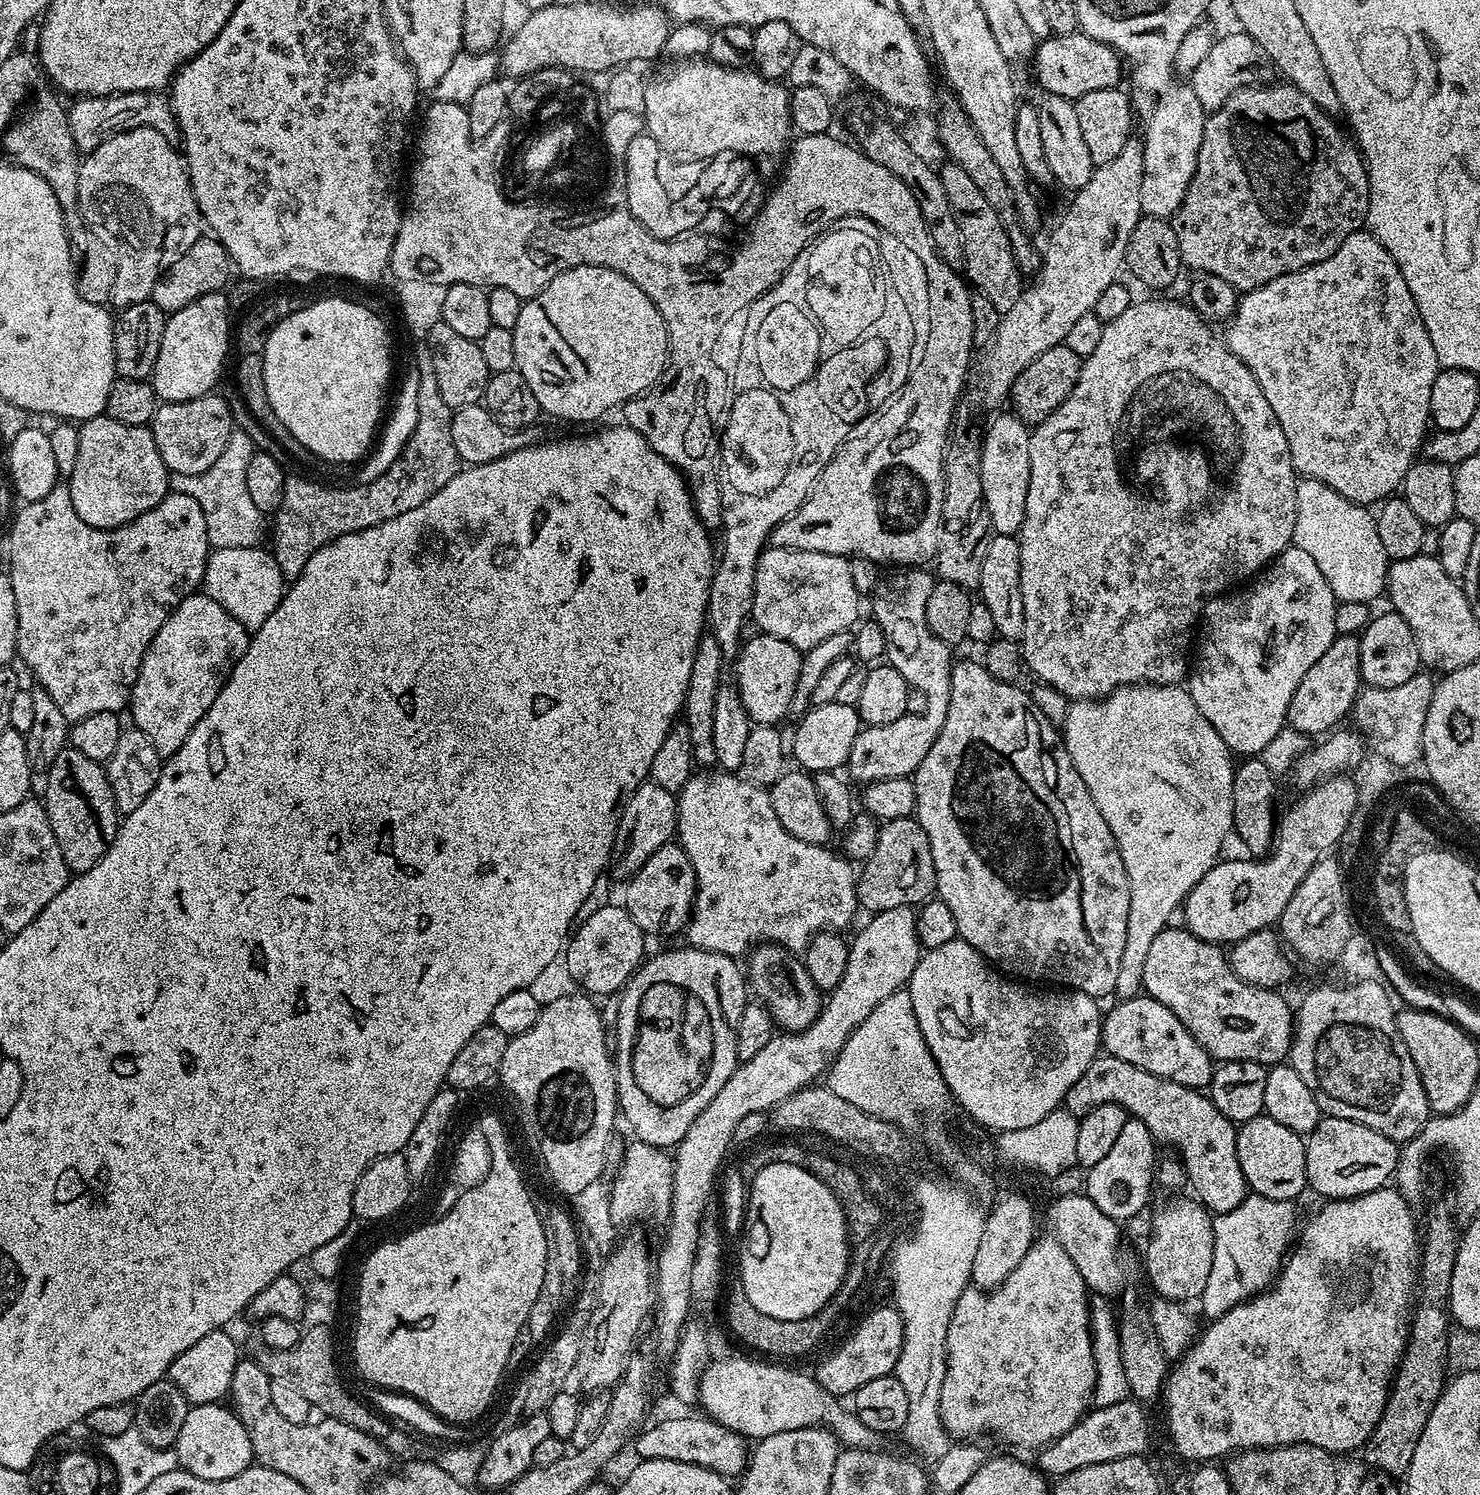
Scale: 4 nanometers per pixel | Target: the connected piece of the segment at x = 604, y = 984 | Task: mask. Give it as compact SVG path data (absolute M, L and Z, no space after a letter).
M604 904L601 908L594 909L592 913L589 911L571 933L562 956L573 981L579 987L581 984L585 988L581 989L593 997L608 996L611 992L619 993L631 980L646 956L646 951L644 952L646 934L640 929L638 922L630 918L627 908L616 904Z

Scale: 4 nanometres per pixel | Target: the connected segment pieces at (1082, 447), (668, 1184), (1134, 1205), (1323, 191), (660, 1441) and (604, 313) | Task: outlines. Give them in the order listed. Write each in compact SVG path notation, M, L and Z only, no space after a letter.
M1137 299L1130 305L1122 315L1114 318L1114 322L1105 324L1102 330L1102 339L1098 341L1098 347L1094 349L1094 354L1083 357L1078 382L1074 390L1046 418L1042 423L1035 425L1031 429L1030 438L1030 490L1026 490L1026 518L1022 522L1018 533L1020 542L1020 589L1022 590L1022 614L1024 615L1024 633L1020 635L1018 641L1020 650L1024 654L1024 662L1027 671L1033 672L1044 684L1049 684L1056 692L1068 696L1069 701L1073 700L1102 700L1110 695L1116 688L1124 688L1128 684L1175 684L1179 685L1187 677L1190 671L1190 656L1188 651L1194 648L1194 632L1192 627L1197 627L1198 621L1204 615L1204 609L1208 606L1208 601L1213 596L1227 593L1235 589L1241 582L1248 582L1257 574L1264 571L1285 548L1292 544L1294 534L1294 522L1296 521L1296 482L1298 473L1292 459L1290 458L1290 446L1286 442L1286 434L1282 434L1282 426L1278 418L1274 418L1274 410L1270 402L1266 402L1266 394L1262 394L1262 386L1250 374L1248 367L1240 361L1228 349L1227 343L1220 340L1208 328L1203 316L1197 314L1187 303L1179 304L1176 300L1140 300Z
M633 1139L631 1143L625 1147L624 1156L620 1159L620 1163L615 1165L616 1177L613 1178L612 1182L610 1181L610 1187L608 1188L612 1220L616 1226L622 1226L622 1224L632 1226L635 1225L632 1224L635 1220L652 1220L655 1216L663 1217L672 1205L673 1157L665 1149L655 1148L637 1139Z
M1128 1119L1126 1126L1122 1126L1119 1137L1106 1158L1094 1162L1092 1168L1087 1169L1088 1188L1086 1194L1102 1214L1112 1220L1125 1222L1132 1220L1148 1204L1152 1196L1152 1186L1157 1179L1158 1162L1156 1164L1156 1139L1146 1130L1146 1122Z
M1287 82L1276 83L1239 88L1219 110L1207 113L1202 130L1202 146L1198 148L1198 166L1194 168L1194 178L1190 180L1182 206L1171 221L1178 238L1183 267L1192 268L1193 273L1218 274L1218 278L1230 282L1241 294L1253 292L1255 288L1266 282L1274 282L1274 278L1282 278L1282 274L1297 272L1330 258L1330 254L1334 254L1342 246L1342 242L1350 238L1350 234L1365 227L1364 219L1368 213L1368 170L1355 139L1347 131L1344 133L1332 121L1335 119L1329 113L1314 106L1314 102L1310 102L1310 98L1302 94L1302 90Z
M699 1415L668 1416L665 1420L658 1421L657 1424L650 1425L649 1423L635 1437L637 1457L640 1460L690 1462L694 1466L709 1468L711 1472L716 1472L725 1478L739 1477L747 1468L750 1459L750 1448L745 1437L739 1436L734 1430L722 1426L707 1415Z
M578 266L558 274L537 296L524 301L522 310L518 314L518 322L511 330L514 334L515 371L520 372L522 378L526 378L526 386L530 386L534 398L538 398L541 413L548 415L549 412L550 415L557 416L560 420L569 420L572 424L588 424L591 420L606 415L611 408L619 409L628 400L641 396L643 392L656 385L656 381L668 364L668 331L666 322L662 322L662 314L658 314L658 306L654 306L654 302L650 302L647 294L638 286L634 286L630 278L603 266Z

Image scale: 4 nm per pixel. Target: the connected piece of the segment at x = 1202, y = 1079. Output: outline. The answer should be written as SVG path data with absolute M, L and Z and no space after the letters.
M1141 994L1113 1003L1113 1008L1103 1013L1100 1038L1105 1053L1114 1058L1122 1058L1122 1062L1130 1062L1130 1066L1142 1066L1142 1070L1150 1070L1150 1074L1158 1074L1158 1078L1178 1082L1187 1088L1204 1090L1212 1083L1214 1061L1212 1056L1200 1045L1178 1022L1178 1018L1162 1002L1154 997Z

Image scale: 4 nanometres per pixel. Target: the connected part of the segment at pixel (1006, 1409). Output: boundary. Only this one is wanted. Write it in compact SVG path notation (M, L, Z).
M1051 1234L1041 1235L1026 1250L1026 1258L1018 1262L1018 1266L996 1288L985 1290L975 1286L964 1289L964 1293L958 1298L954 1306L954 1314L950 1318L950 1326L946 1330L945 1353L948 1358L946 1376L942 1378L942 1398L940 1399L940 1417L944 1423L944 1429L949 1436L960 1442L976 1442L979 1436L997 1436L1016 1448L1032 1448L1039 1450L1052 1444L1066 1430L1070 1430L1089 1411L1093 1403L1093 1392L1096 1384L1095 1358L1092 1349L1091 1310L1089 1308L1090 1293L1084 1284L1082 1274L1078 1274L1078 1266L1066 1254L1056 1237Z

